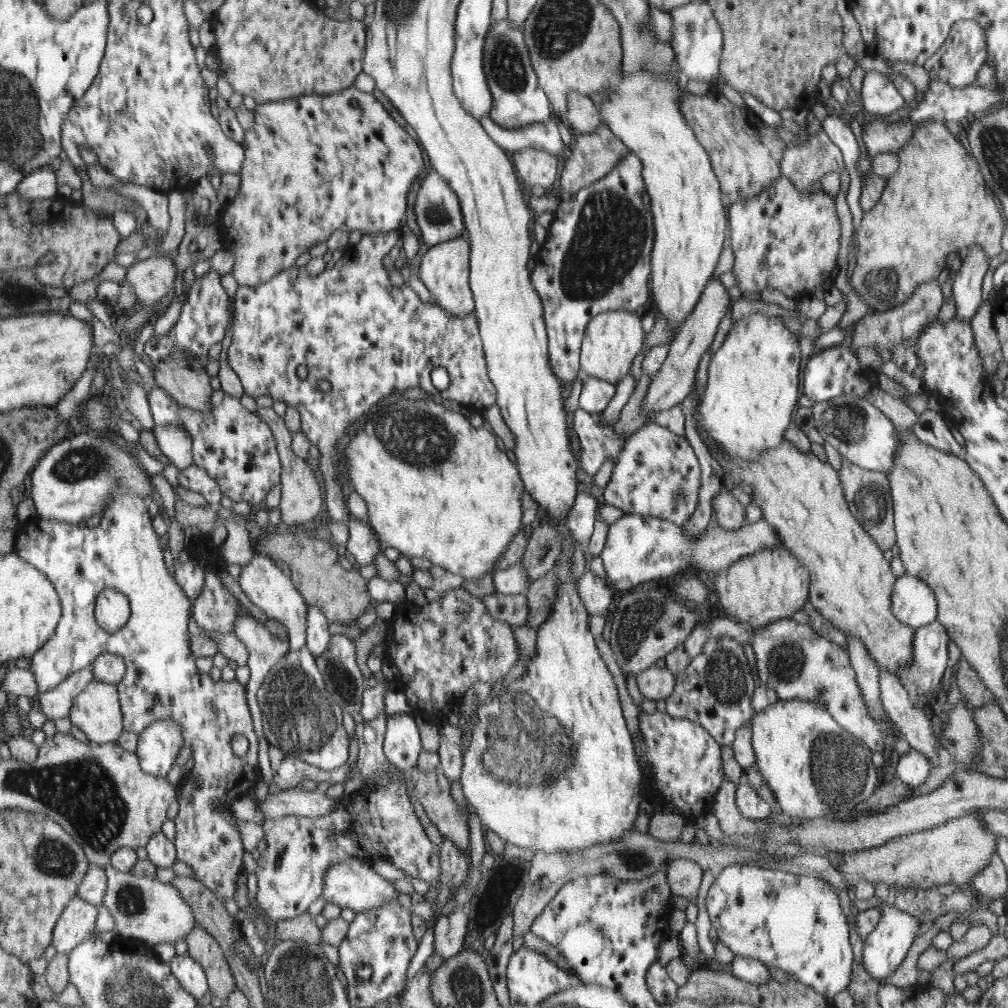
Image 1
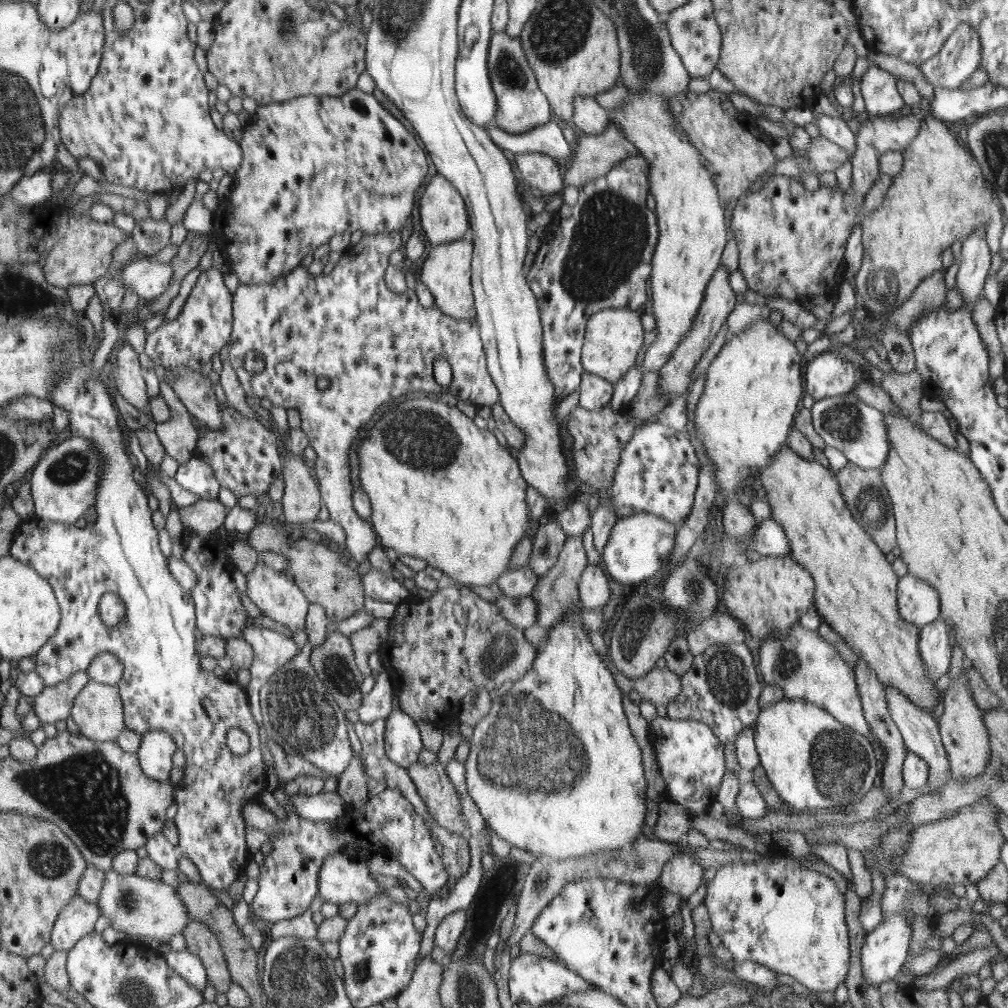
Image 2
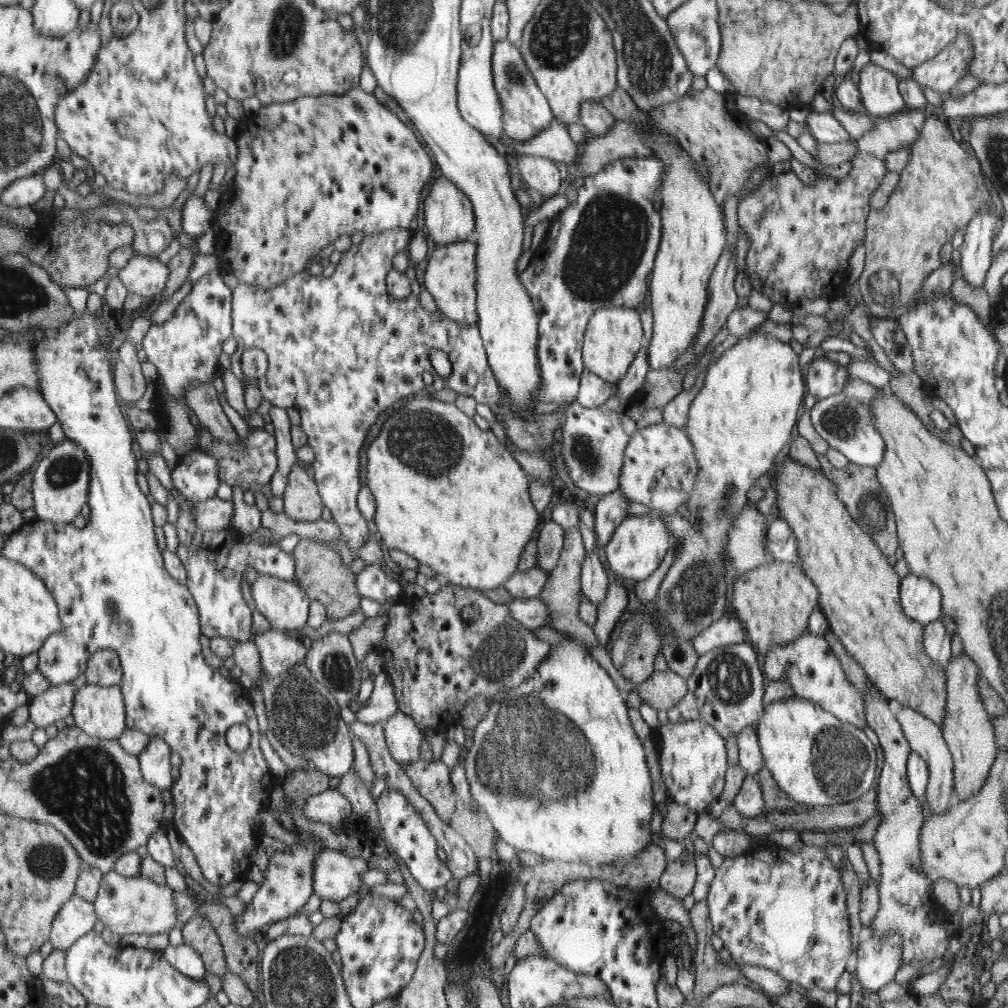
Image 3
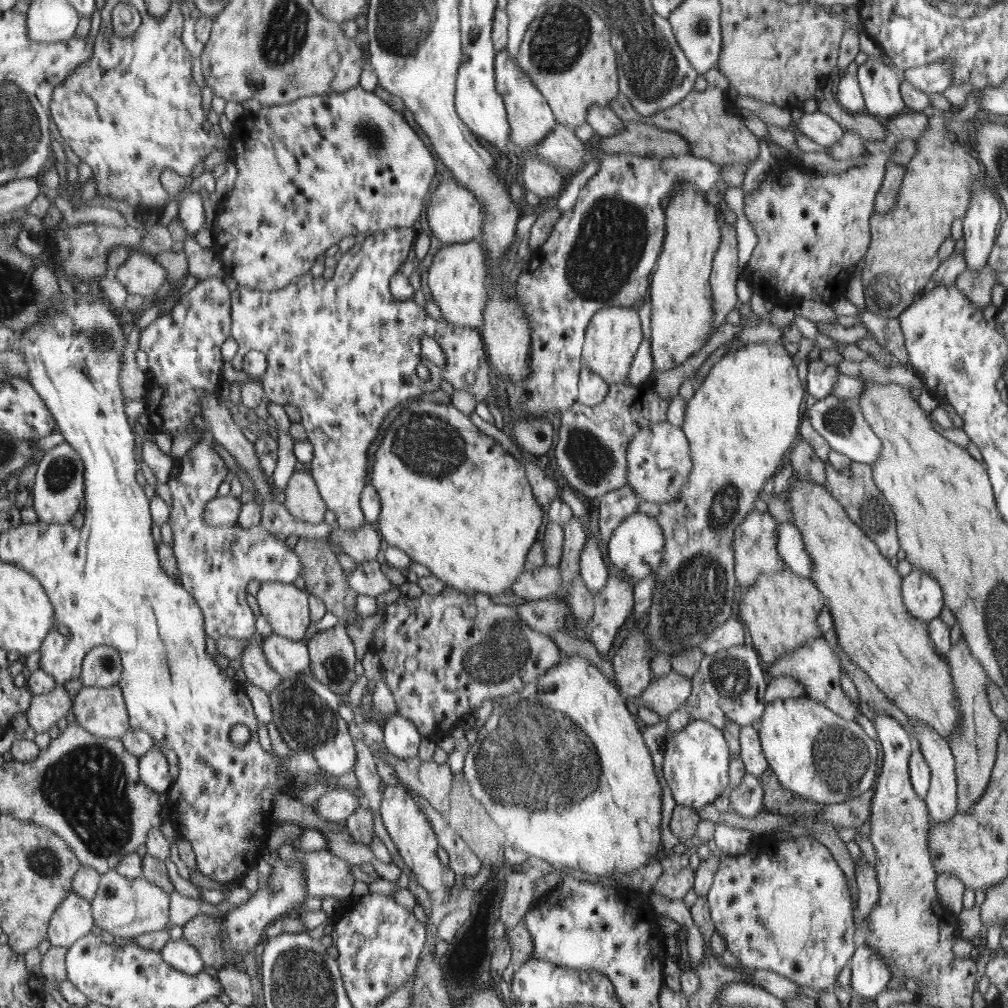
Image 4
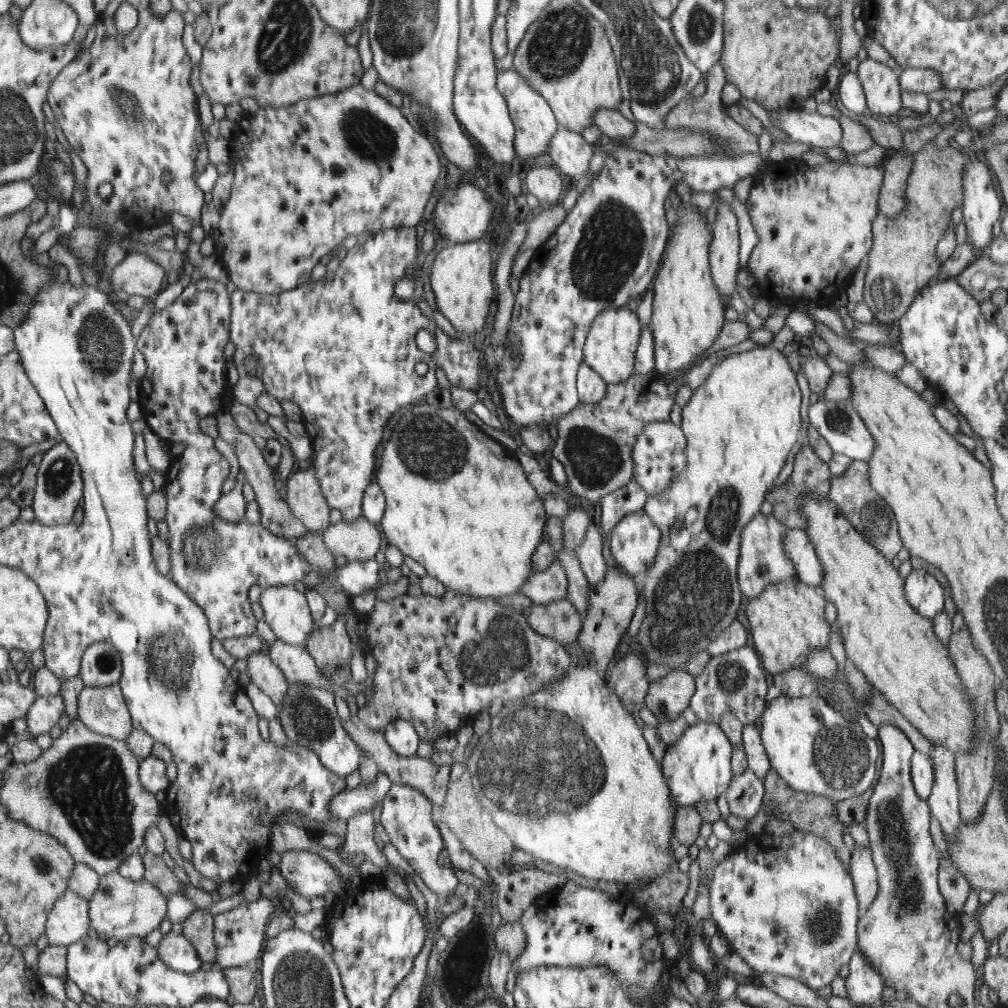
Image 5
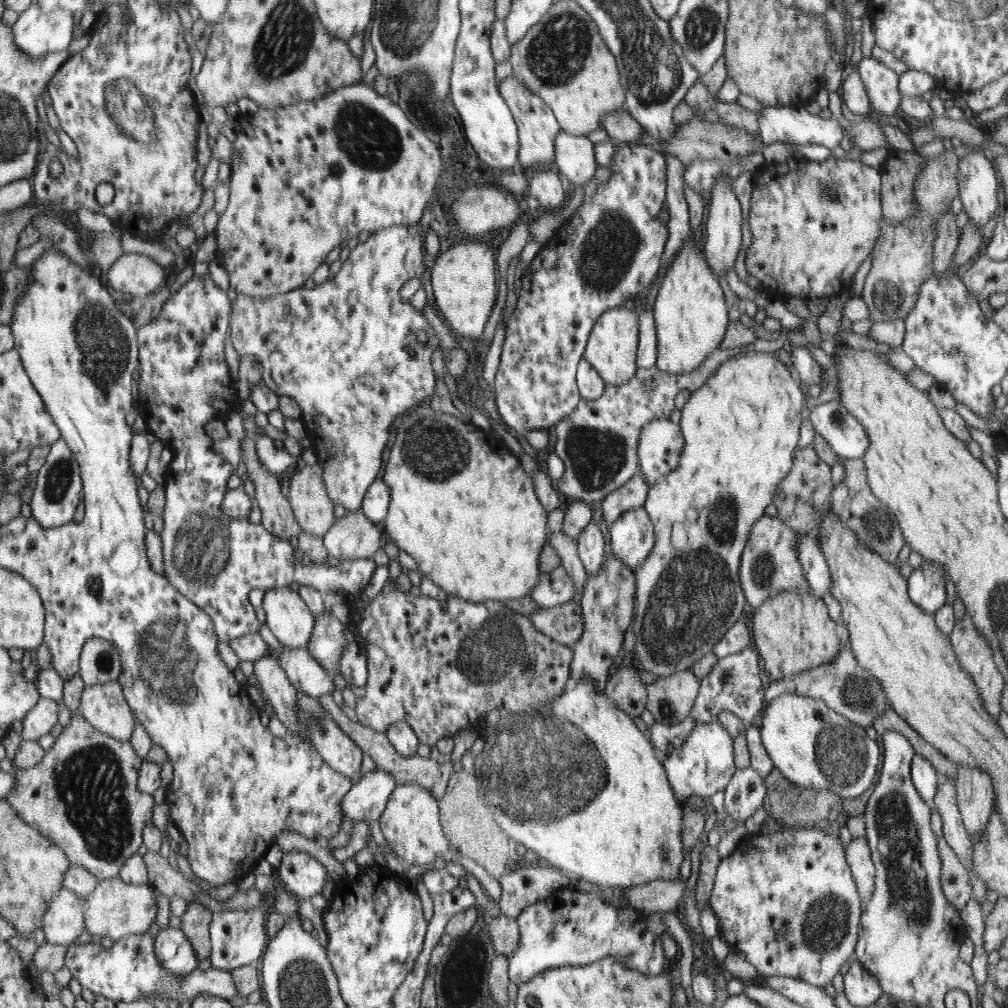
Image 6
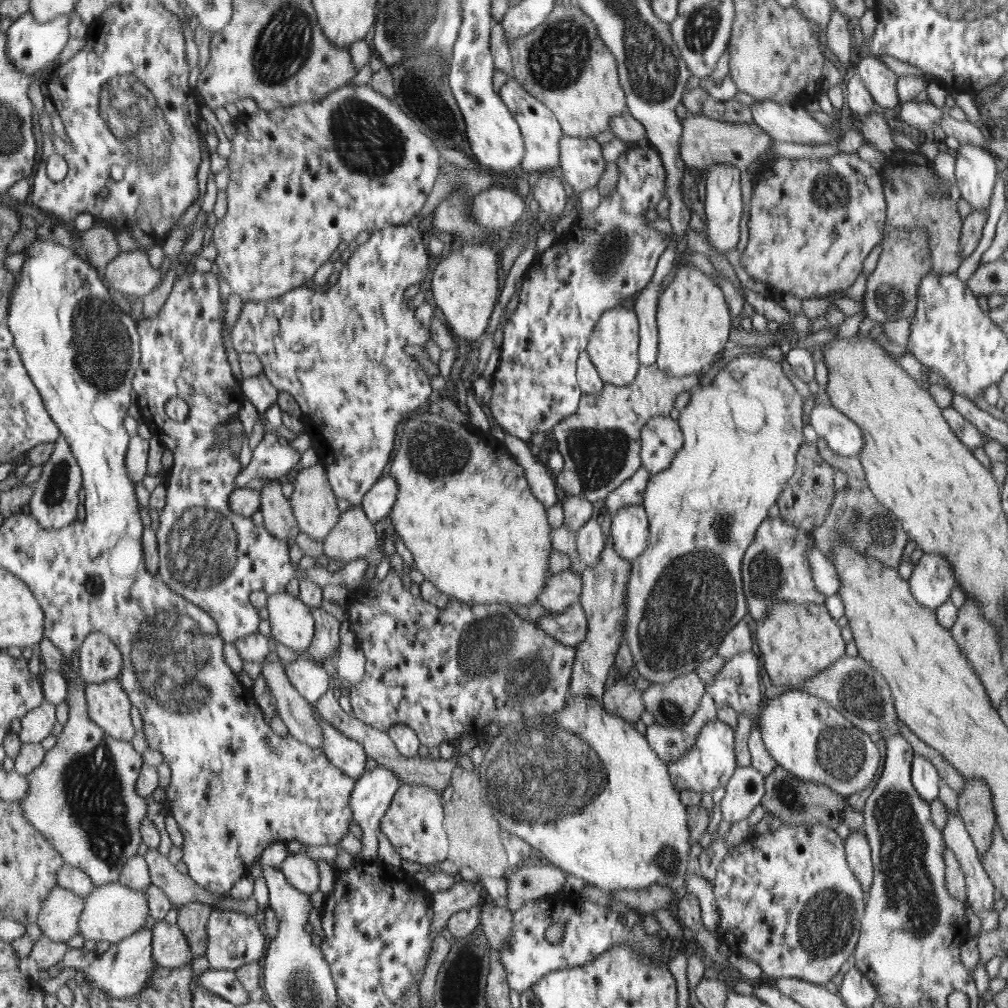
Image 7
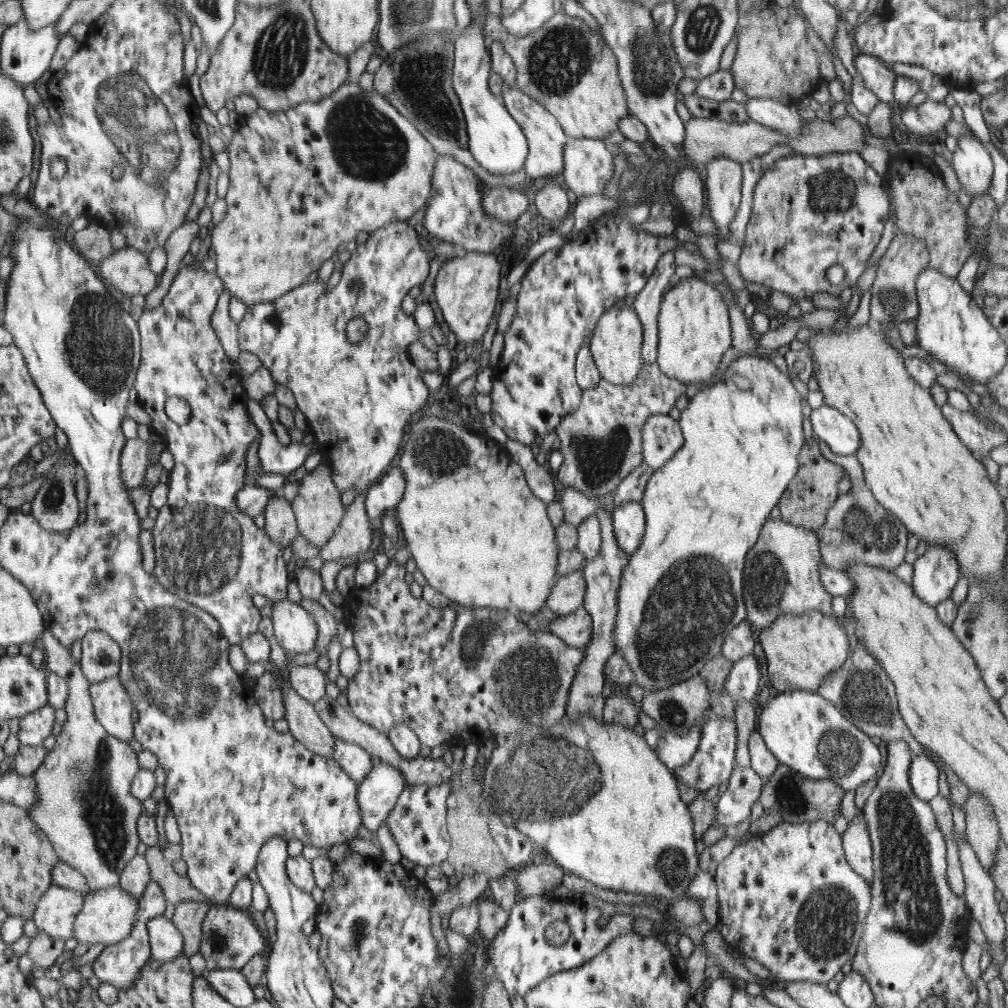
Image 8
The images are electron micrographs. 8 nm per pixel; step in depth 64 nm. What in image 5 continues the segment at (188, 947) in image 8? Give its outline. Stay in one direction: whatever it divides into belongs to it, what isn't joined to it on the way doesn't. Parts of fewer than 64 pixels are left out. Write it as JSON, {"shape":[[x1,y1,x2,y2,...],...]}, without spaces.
{"shape":[[196,910,182,926,182,934,198,950,200,961,216,966,218,946,215,942,215,917,208,911]]}

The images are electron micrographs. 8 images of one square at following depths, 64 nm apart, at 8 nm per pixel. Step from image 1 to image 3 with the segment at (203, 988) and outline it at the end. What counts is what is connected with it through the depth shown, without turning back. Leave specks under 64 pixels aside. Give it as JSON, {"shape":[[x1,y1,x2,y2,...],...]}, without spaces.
{"shape":[[185,943,181,946,168,945,163,952,164,957,183,976,190,977,194,981,202,981,209,977,202,958,189,945]]}

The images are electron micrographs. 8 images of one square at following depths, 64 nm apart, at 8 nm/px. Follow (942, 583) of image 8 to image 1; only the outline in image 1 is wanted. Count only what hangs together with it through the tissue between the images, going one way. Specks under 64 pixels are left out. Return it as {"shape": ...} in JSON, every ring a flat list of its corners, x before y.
{"shape":[[904,573,897,577,891,596,892,615,917,629,937,620,935,595,923,580]]}

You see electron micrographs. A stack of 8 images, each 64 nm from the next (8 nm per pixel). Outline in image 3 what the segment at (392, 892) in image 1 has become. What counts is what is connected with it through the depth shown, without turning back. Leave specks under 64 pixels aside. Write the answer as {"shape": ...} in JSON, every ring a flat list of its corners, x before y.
{"shape":[[328,848,316,856,314,864,315,894,334,902,358,894,365,884,361,874,369,870,362,857,350,857]]}

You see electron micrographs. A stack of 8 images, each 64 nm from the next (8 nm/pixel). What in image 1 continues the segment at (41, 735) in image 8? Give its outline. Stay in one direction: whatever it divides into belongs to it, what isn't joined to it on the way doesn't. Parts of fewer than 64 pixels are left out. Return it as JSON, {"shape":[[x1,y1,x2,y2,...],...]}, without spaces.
{"shape":[[88,665,70,675,51,691,37,694,35,706,48,720,55,721,58,718,69,717,74,697,77,697,92,680,94,680,92,665]]}

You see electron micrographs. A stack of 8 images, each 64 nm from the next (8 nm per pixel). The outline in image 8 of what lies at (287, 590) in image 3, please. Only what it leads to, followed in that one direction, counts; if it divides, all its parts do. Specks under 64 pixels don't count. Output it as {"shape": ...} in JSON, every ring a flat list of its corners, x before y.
{"shape":[[279,600,272,604,271,620,280,646,291,653,308,653,316,648,319,626,301,604]]}

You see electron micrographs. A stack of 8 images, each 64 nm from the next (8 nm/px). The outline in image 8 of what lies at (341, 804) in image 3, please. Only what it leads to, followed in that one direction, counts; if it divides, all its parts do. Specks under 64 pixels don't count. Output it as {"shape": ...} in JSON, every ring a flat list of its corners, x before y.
{"shape":[[381,762,371,774,359,781,359,808,363,812,364,828,376,832,394,810,399,796,407,788,407,778,400,768]]}

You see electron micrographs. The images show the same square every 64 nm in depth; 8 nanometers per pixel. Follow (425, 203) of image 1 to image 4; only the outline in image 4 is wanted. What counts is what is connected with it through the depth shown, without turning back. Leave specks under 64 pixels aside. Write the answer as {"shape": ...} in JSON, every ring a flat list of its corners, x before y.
{"shape":[[442,182,432,192,427,219,433,236,440,243,451,245,472,241,474,236,478,236,480,228,487,220,487,213,484,212,484,204,480,204,479,198,472,193,471,189,464,188,456,182]]}

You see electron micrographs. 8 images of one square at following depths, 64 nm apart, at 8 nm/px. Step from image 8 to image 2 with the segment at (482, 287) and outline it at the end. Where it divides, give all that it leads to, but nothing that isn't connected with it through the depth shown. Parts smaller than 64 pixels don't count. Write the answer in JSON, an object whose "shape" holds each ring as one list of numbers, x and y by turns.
{"shape":[[469,238,432,246,422,264,421,280,430,290,436,306,456,319,474,319,476,314,474,290,471,286,471,261,475,245]]}

